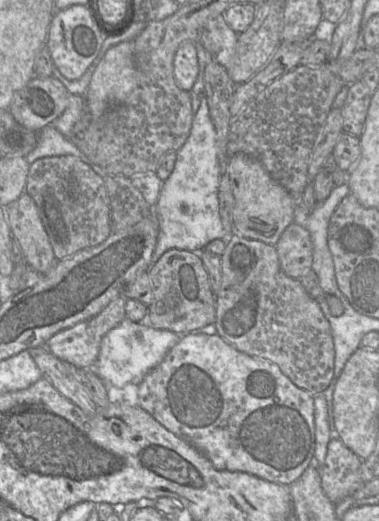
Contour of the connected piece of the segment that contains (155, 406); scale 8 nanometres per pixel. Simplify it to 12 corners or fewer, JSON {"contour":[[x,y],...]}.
{"contour":[[212,328],[139,406],[221,471],[290,485],[314,395]]}

